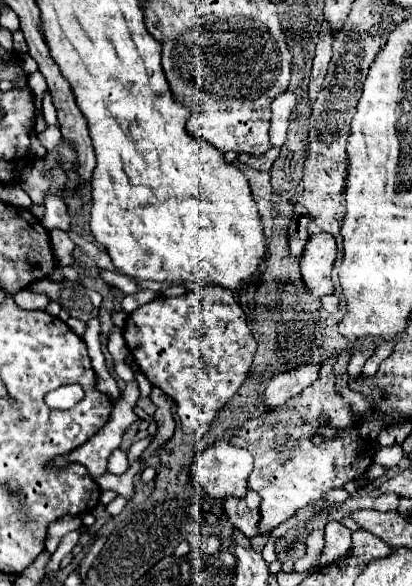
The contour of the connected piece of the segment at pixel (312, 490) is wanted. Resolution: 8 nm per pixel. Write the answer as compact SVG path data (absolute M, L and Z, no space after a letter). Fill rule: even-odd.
M332 359L322 365L320 379L304 389L300 395L288 399L282 407L272 407L258 417L248 419L238 433L234 443L248 449L254 457L254 471L248 477L248 487L262 497L262 519L260 529L270 533L274 527L290 519L298 509L320 499L330 489L340 489L348 481L358 479L370 467L370 441L360 439L358 425L360 417L352 413L352 407L342 401L342 395L334 389ZM320 413L326 415L326 427L340 429L338 439L328 439L318 447L312 445L312 437L322 427Z

